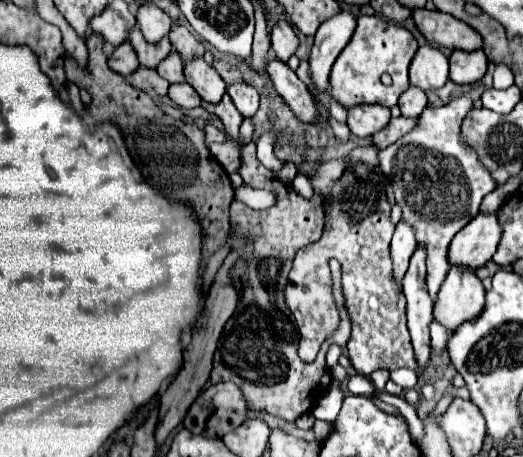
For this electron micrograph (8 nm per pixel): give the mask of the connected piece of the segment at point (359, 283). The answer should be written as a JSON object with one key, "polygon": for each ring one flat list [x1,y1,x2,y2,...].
{"polygon":[[358,164,344,172,340,182,336,182,332,196,328,198,330,208,330,234,328,236,328,252,330,258,336,258,342,264,342,294,344,304,352,322,352,334,348,340,348,358,358,374,370,376,374,370,398,370,410,368,416,370,416,356,412,350,408,326,406,326,406,298,398,284,392,280,392,264,390,264,390,240,394,234,394,224,390,222,390,204,384,192,384,178,374,170,368,170,364,164]]}

